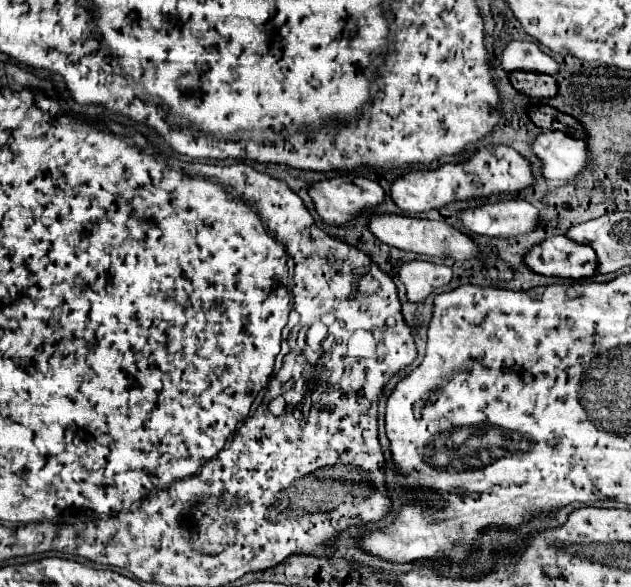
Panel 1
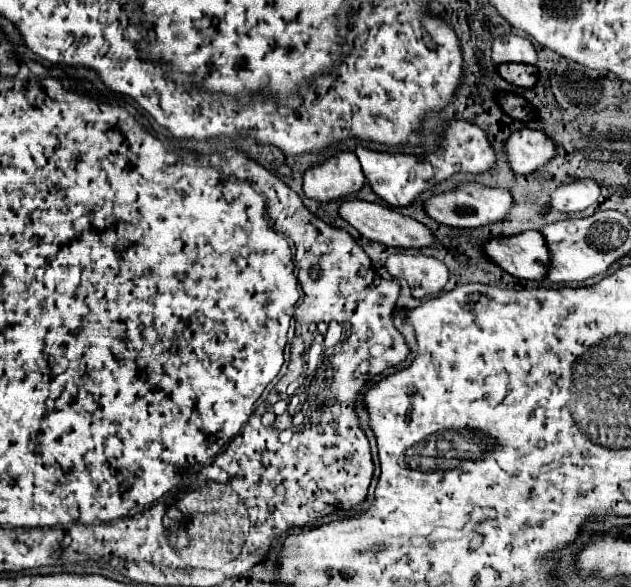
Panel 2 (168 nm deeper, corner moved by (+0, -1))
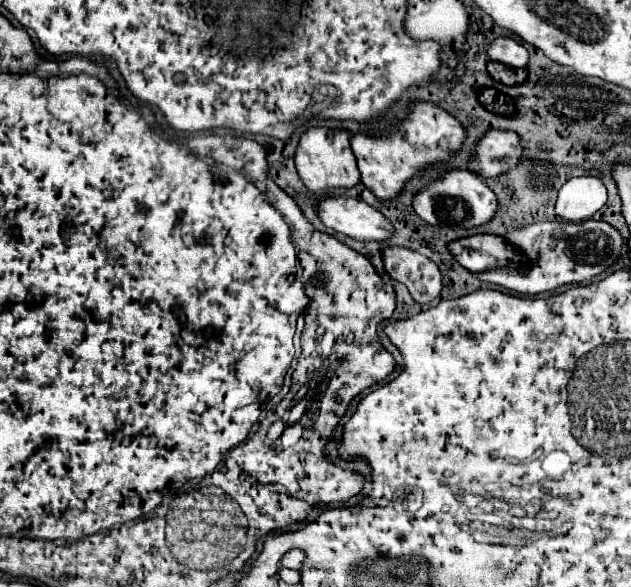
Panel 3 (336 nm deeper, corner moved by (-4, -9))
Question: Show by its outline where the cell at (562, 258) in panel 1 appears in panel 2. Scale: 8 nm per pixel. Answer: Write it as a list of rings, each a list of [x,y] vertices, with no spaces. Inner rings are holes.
[[[538,231],[492,239],[486,243],[486,251],[496,265],[518,279],[542,281],[548,275],[550,251],[546,239]]]

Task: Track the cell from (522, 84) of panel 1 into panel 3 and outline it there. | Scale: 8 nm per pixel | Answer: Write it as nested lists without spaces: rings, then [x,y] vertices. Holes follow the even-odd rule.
[[[490,61],[488,63],[488,73],[496,79],[496,81],[500,81],[500,83],[504,83],[504,85],[520,85],[524,79],[526,79],[526,69],[510,69],[508,65],[502,65],[502,63],[494,63],[494,61]]]

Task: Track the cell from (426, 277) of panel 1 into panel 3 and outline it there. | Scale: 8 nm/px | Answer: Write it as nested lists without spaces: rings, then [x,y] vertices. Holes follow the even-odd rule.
[[[386,247],[382,251],[386,273],[408,287],[416,303],[432,303],[442,291],[442,275],[434,261],[408,249]]]

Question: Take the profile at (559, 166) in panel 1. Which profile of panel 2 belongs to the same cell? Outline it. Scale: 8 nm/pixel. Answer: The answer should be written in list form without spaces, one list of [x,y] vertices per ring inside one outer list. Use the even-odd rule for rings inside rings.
[[[528,127],[510,135],[506,141],[506,151],[510,167],[518,175],[530,175],[558,155],[558,147],[550,135]]]

